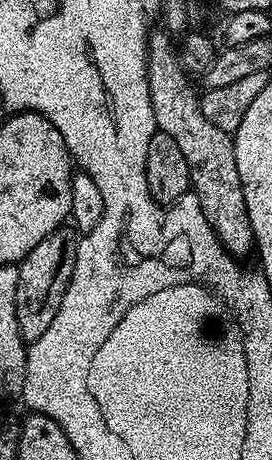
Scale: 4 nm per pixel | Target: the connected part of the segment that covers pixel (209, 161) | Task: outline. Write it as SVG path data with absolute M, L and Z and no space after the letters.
M152 30L147 36L147 80L155 126L169 133L169 137L177 141L181 153L185 153L191 178L190 190L197 197L201 213L205 213L224 249L236 257L252 254L255 251L255 234L245 209L241 173L237 173L235 140L217 129L217 125L213 125L213 121L208 121L205 113L201 113L200 92L191 88L192 80L177 58L177 47L172 36L166 30L158 30Z

